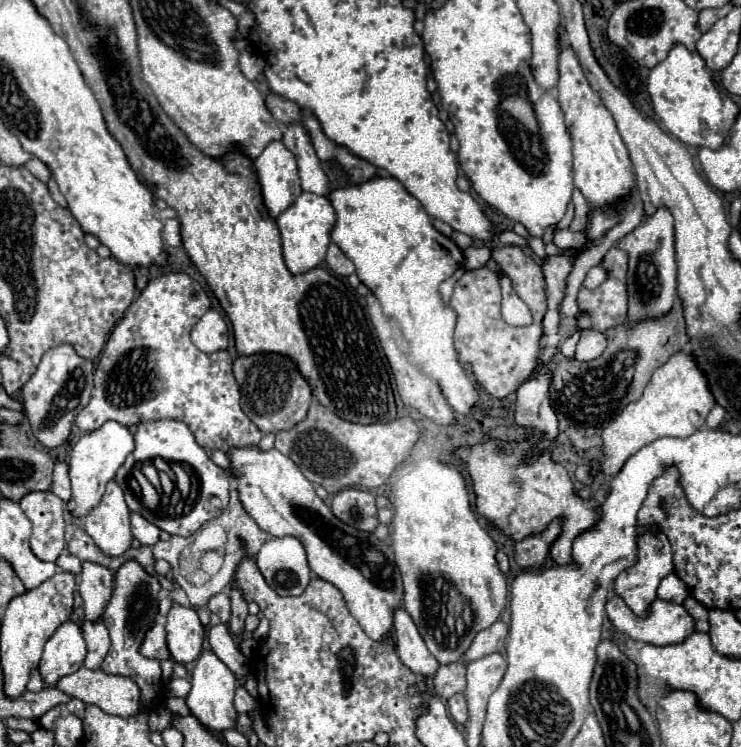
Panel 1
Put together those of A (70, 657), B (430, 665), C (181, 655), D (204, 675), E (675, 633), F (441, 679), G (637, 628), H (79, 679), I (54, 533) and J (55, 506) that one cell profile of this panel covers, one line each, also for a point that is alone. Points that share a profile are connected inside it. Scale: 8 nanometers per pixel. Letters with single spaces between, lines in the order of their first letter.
A
B
C
D
E G
F
H
I J

